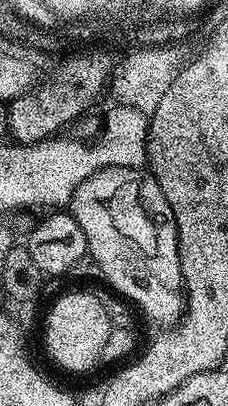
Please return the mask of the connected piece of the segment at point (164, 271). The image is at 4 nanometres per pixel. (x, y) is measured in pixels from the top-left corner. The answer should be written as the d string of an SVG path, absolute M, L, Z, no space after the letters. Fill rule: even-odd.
M105 168L92 176L92 178L84 181L80 187L75 190L74 198L68 205L69 211L76 218L76 222L80 222L80 230L84 230L84 238L86 239L86 251L92 258L100 264L102 271L101 279L118 296L125 298L131 305L136 306L150 320L155 320L158 324L166 324L162 326L174 326L182 320L186 311L186 290L182 283L182 267L180 266L180 250L178 249L178 231L176 230L176 222L172 214L172 206L168 202L168 198L164 198L164 190L160 190L160 186L156 182L156 178L149 171L142 168Z

